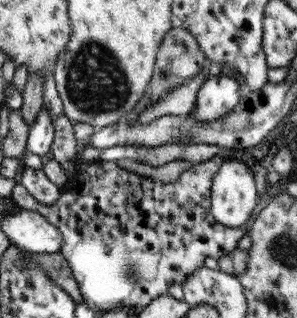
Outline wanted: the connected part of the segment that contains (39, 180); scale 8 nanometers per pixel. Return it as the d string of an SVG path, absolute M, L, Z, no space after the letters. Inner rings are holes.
M23 162L17 180L29 191L29 194L40 203L53 205L59 198L60 187L47 178L43 169L36 170L30 168Z

